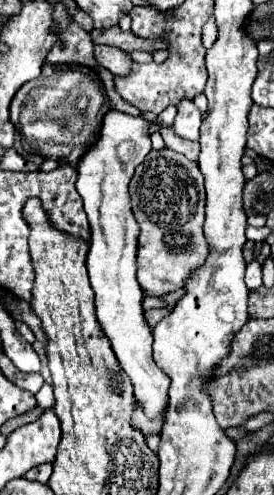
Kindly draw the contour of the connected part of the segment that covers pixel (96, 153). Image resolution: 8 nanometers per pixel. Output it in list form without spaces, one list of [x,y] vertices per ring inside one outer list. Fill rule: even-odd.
[[[109,110],[103,116],[101,132],[81,160],[77,162],[77,192],[83,198],[83,208],[89,218],[89,228],[91,228],[91,240],[89,240],[89,254],[87,254],[87,270],[91,278],[91,288],[95,292],[95,306],[97,306],[97,320],[99,326],[105,330],[105,336],[111,340],[111,348],[121,364],[121,368],[127,372],[127,376],[133,382],[135,388],[135,400],[143,408],[143,412],[149,418],[157,418],[165,414],[167,402],[169,402],[169,376],[155,366],[153,356],[151,356],[151,344],[153,344],[153,334],[151,328],[145,320],[143,312],[143,290],[137,282],[137,236],[139,236],[139,224],[133,218],[131,212],[131,198],[129,198],[129,182],[135,174],[135,168],[145,160],[145,156],[151,152],[151,138],[147,136],[147,128],[151,124],[145,122],[139,116],[129,116],[117,110]]]

